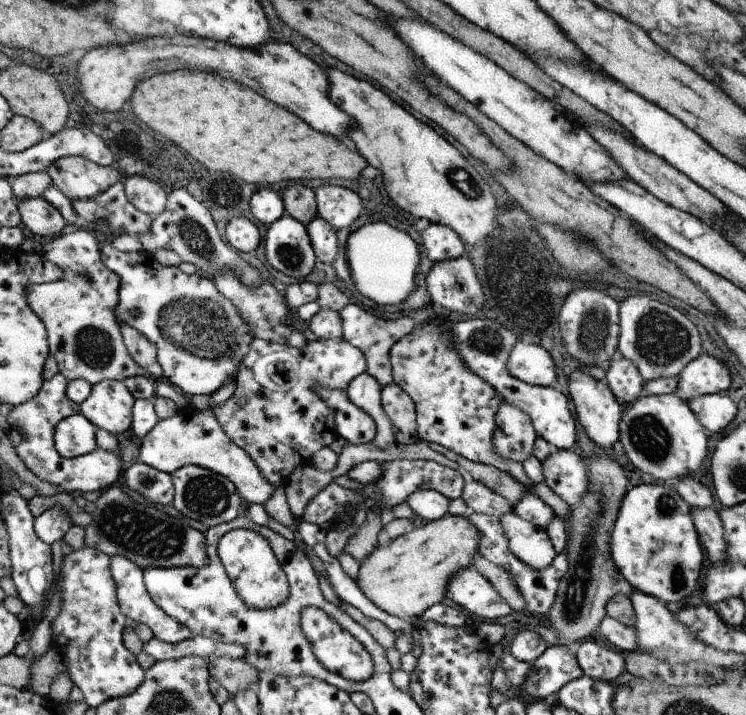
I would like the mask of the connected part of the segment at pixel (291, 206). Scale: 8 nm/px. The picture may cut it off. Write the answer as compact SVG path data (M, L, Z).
M302 183L288 186L282 200L286 214L305 226L318 216L315 192Z

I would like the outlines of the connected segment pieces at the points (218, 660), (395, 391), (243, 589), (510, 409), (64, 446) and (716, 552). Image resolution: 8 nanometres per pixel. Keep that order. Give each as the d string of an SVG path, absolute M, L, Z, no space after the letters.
M214 657L212 659L212 674L222 688L226 688L229 694L234 696L240 690L248 690L251 684L258 684L259 671L242 659L232 659L230 657Z
M396 383L380 389L381 404L390 418L398 444L414 444L419 435L414 401Z
M234 529L224 534L219 541L219 558L226 567L226 574L234 585L236 594L240 596L250 608L266 610L276 608L288 600L290 584L280 562L268 544L268 540L258 532L246 529Z
M502 399L495 418L496 430L492 444L496 454L500 454L504 460L520 463L532 456L538 436L529 414L524 414L523 410Z
M81 413L68 417L68 422L56 432L56 450L64 458L84 456L97 447L96 433L98 428Z
M690 508L690 516L694 522L694 528L698 533L703 550L706 550L711 564L724 562L726 556L726 542L724 542L724 529L719 513L710 508Z

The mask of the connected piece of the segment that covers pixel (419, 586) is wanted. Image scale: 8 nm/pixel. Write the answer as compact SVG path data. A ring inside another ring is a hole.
M446 515L435 521L426 521L418 527L411 528L402 536L393 539L388 546L380 546L372 551L372 554L359 562L360 572L356 578L358 588L362 594L369 598L385 613L400 617L400 620L408 624L416 625L422 618L422 614L431 606L441 603L446 598L448 582L452 580L464 568L471 567L472 560L480 550L480 530L473 522L468 522L465 515Z

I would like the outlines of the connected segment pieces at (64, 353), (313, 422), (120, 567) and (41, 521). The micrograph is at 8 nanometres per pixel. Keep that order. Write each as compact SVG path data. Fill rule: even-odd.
M69 228L60 236L42 243L43 255L48 262L56 263L60 270L64 271L64 278L56 282L35 284L29 287L28 300L33 310L46 324L48 338L51 341L51 356L58 362L58 373L63 374L69 382L84 378L90 384L96 385L107 380L123 381L128 377L145 376L156 382L155 394L174 401L180 409L188 405L176 388L164 380L150 376L148 370L144 370L138 362L132 358L123 341L123 333L120 330L115 310L119 306L119 286L122 284L119 275L110 270L101 258L101 239L92 232L86 232L79 228Z
M308 334L304 347L294 348L277 341L255 338L251 342L251 352L247 354L236 377L234 396L228 402L210 409L232 442L243 447L267 476L268 482L278 488L288 482L296 468L308 465L318 450L329 447L339 437L334 410L324 402L324 398L320 398L320 394L316 394L316 390L322 386L344 392L356 376L366 372L366 365L366 356L360 348L344 339L320 340Z
M122 554L112 556L111 574L118 586L119 606L122 608L123 614L132 618L133 622L149 626L154 633L154 637L162 642L179 643L193 637L193 631L188 626L180 624L175 618L168 615L151 597L143 578L143 568L138 563L132 562L130 558L124 558Z
M64 506L48 508L38 518L35 518L35 532L40 539L51 546L54 542L63 540L64 534L70 532L70 518L68 510Z

